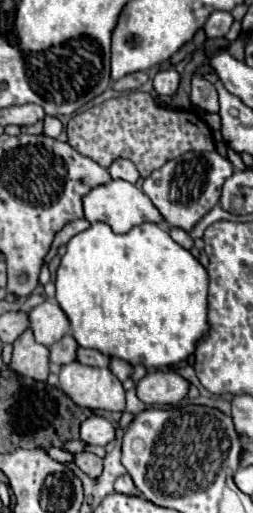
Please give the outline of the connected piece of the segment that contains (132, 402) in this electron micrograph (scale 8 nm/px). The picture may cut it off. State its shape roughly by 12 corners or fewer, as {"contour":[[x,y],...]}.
{"contour":[[135,389],[126,392],[125,410],[141,413],[147,405],[139,403]]}

